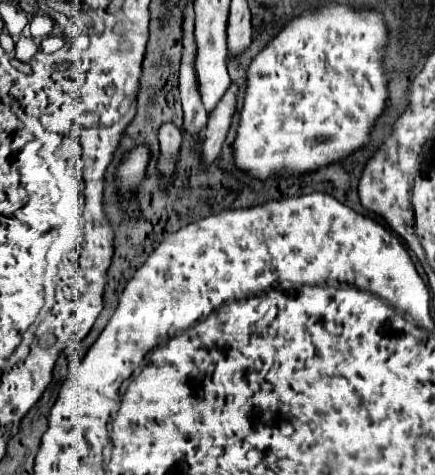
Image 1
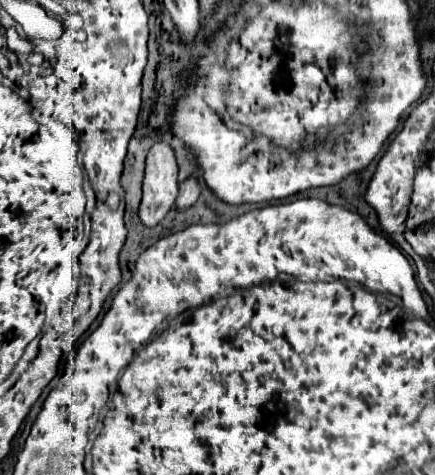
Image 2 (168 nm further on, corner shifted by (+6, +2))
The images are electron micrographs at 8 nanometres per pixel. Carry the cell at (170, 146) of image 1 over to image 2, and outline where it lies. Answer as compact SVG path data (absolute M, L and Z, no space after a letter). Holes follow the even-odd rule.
M166 142L154 144L146 158L144 196L140 202L138 216L144 226L152 228L164 220L168 210L174 206L178 194L178 166L174 152Z

